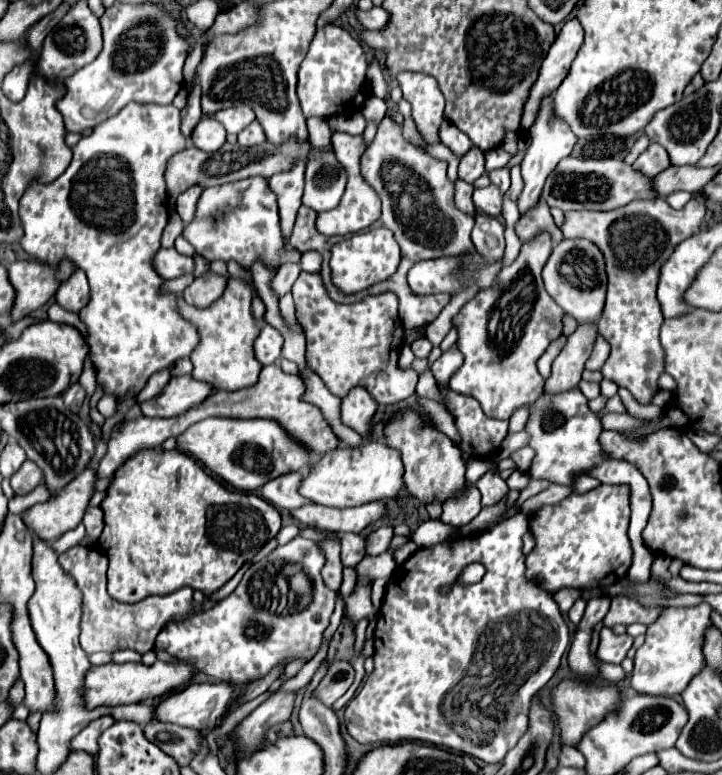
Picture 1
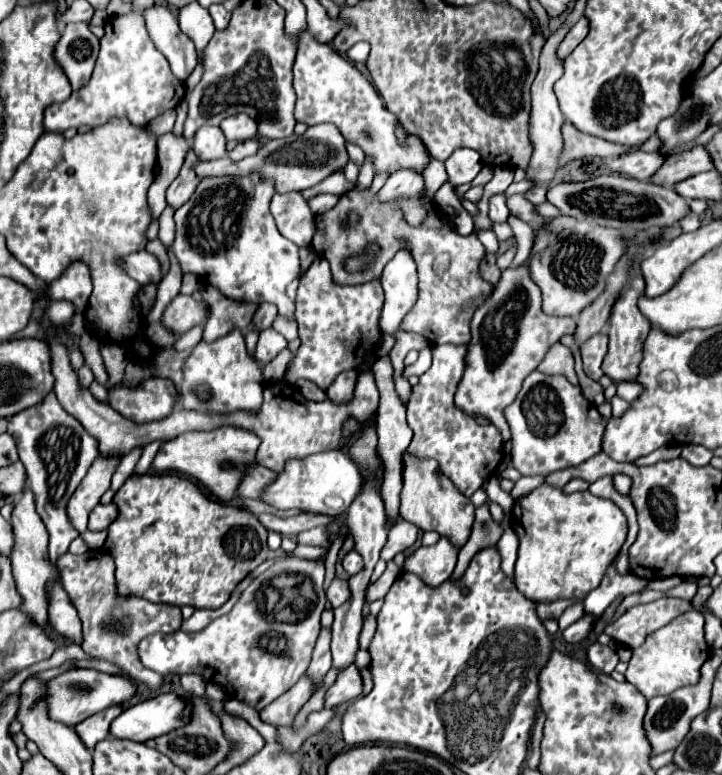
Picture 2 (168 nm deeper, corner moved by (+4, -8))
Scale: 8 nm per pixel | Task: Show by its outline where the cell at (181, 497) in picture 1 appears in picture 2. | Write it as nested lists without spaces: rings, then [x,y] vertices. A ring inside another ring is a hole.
[[[132,474],[116,492],[114,500],[120,514],[108,528],[104,550],[116,564],[116,588],[120,596],[138,596],[150,602],[220,608],[236,588],[258,564],[274,554],[268,550],[268,530],[248,510],[230,504],[214,502],[200,492],[200,488],[176,474]]]

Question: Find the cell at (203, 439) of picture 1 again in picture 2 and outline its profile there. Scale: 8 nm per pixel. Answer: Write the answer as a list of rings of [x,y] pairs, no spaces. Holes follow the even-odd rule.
[[[222,426],[210,432],[186,432],[164,442],[152,466],[156,472],[174,470],[188,478],[194,478],[202,482],[220,502],[232,502],[244,478],[244,472],[248,472],[248,464],[256,464],[258,446],[260,440],[256,440],[256,434],[234,426]]]

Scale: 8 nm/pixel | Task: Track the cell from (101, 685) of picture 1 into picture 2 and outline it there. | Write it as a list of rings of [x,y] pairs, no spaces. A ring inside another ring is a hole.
[[[74,668],[48,682],[48,714],[56,722],[76,726],[84,718],[96,714],[98,710],[104,710],[108,706],[122,706],[136,694],[138,694],[138,686],[128,676],[122,674],[114,676],[92,668]]]

